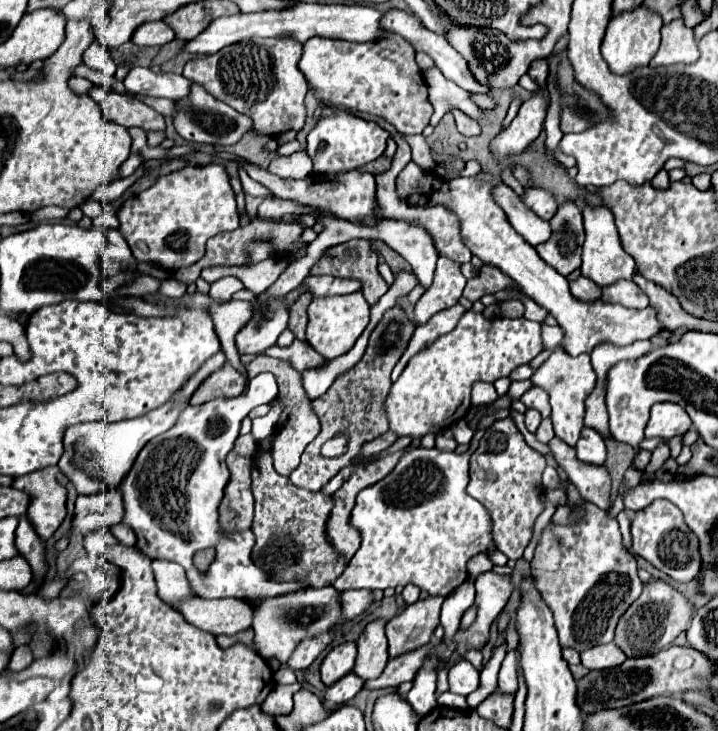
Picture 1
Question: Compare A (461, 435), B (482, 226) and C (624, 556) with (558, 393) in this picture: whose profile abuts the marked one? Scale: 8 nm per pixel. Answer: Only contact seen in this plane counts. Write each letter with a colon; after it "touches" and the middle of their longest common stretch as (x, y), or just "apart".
A: apart
B: touches (565, 350)
C: apart

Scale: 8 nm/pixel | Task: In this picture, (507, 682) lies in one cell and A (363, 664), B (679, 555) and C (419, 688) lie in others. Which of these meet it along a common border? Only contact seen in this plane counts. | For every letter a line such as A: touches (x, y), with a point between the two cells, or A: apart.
A: apart
B: apart
C: apart

